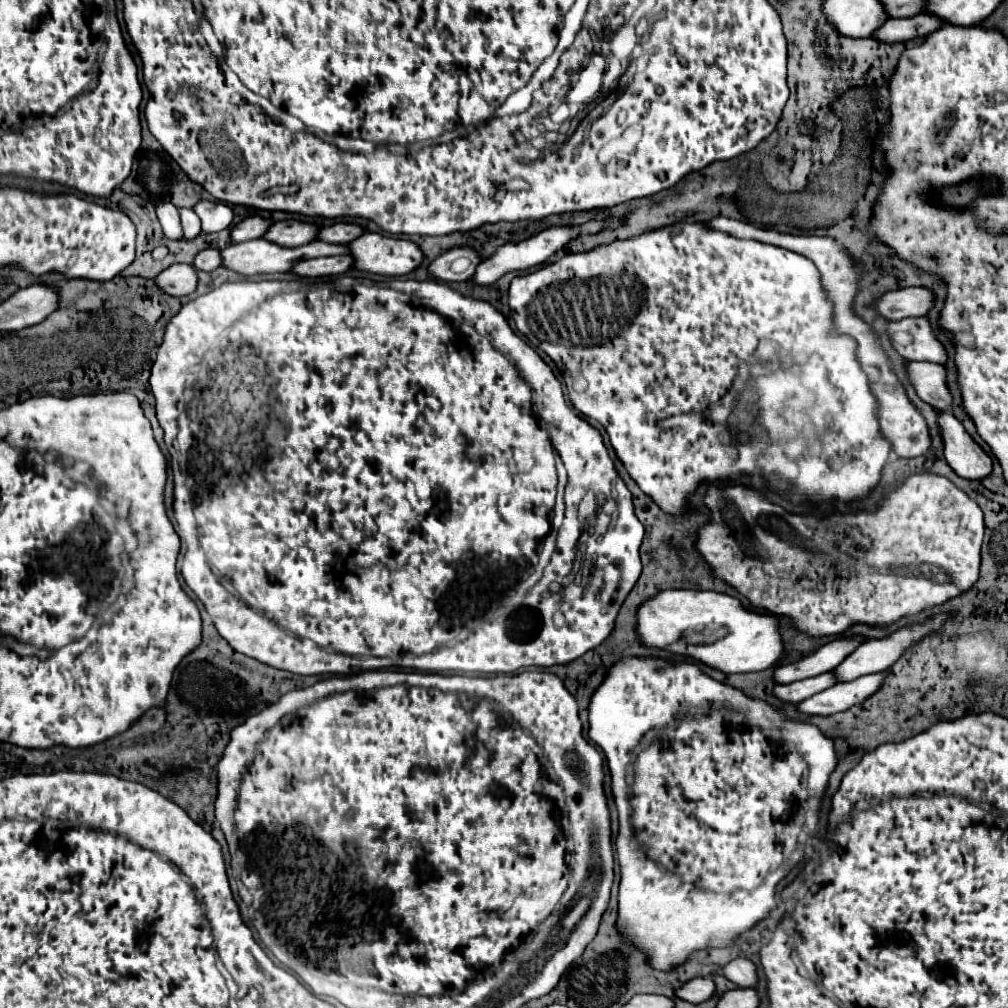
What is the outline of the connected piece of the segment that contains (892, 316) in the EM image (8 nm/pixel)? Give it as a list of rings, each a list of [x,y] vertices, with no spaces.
[[[904,288],[882,294],[874,302],[878,316],[894,322],[908,316],[926,316],[932,308],[932,292],[926,288]]]

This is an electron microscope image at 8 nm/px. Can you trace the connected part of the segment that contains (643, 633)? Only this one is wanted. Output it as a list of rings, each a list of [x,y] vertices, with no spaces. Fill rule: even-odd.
[[[664,590],[648,598],[636,612],[636,638],[642,646],[690,656],[724,674],[766,670],[782,654],[774,616],[748,612],[728,594],[700,590]]]

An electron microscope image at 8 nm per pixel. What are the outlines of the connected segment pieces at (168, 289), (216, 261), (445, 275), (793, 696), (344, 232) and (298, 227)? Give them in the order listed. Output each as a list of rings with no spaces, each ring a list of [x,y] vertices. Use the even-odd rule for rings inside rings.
[[[174,264],[156,276],[156,286],[170,296],[186,296],[196,288],[196,270],[188,264]]]
[[[206,248],[200,250],[194,258],[194,268],[196,270],[204,270],[204,272],[212,272],[220,266],[220,250],[216,248]]]
[[[452,248],[448,252],[444,252],[442,256],[438,256],[430,266],[428,266],[428,272],[430,276],[438,278],[438,280],[444,280],[444,282],[462,282],[462,280],[468,280],[472,278],[476,266],[480,264],[480,256],[472,250],[472,248]],[[458,258],[468,258],[470,264],[464,272],[452,272],[450,266],[454,260]]]
[[[826,672],[826,674],[820,674],[820,676],[814,676],[814,678],[806,678],[806,680],[798,680],[798,682],[792,682],[792,684],[784,684],[784,686],[774,686],[772,694],[776,698],[780,698],[782,702],[790,702],[790,704],[798,704],[806,698],[810,698],[812,694],[818,694],[822,690],[826,690],[828,686],[836,684],[832,672]]]
[[[332,224],[328,228],[320,228],[318,234],[316,234],[316,240],[322,240],[322,242],[330,242],[330,244],[348,244],[352,242],[356,236],[360,236],[364,230],[360,226],[354,226],[354,224]]]
[[[284,220],[284,222],[274,222],[266,232],[264,240],[272,240],[274,244],[286,246],[286,248],[296,248],[300,244],[312,242],[312,232],[316,232],[318,226],[298,222],[298,220]]]

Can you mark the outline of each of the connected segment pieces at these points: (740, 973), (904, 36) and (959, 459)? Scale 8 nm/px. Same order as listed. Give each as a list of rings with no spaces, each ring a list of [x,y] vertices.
[[[736,958],[736,960],[728,962],[722,968],[722,974],[730,982],[734,982],[738,986],[744,986],[744,988],[750,988],[750,986],[756,984],[756,966],[746,958]]]
[[[916,14],[904,20],[886,20],[880,28],[872,32],[872,38],[886,44],[908,42],[914,38],[928,36],[930,32],[938,30],[942,24],[944,24],[942,20],[936,20],[936,16],[928,16],[928,14]]]
[[[938,412],[938,426],[944,444],[944,458],[950,468],[968,480],[988,476],[992,470],[990,456],[984,454],[984,450],[968,436],[964,426],[950,412]]]

